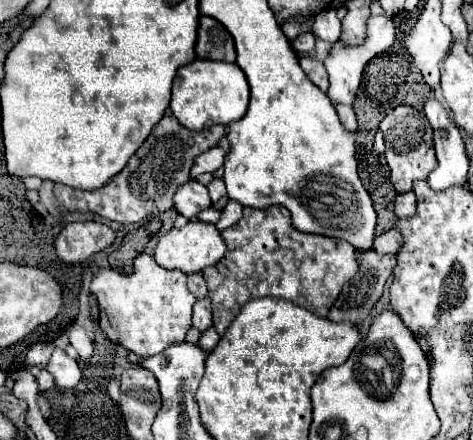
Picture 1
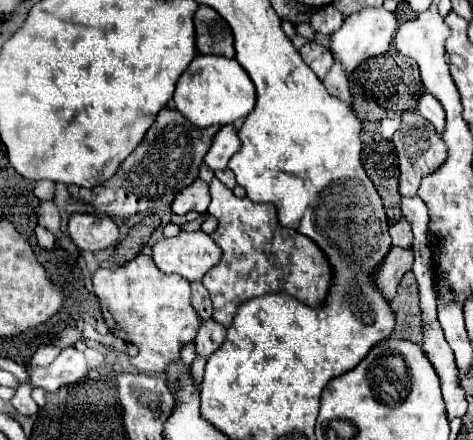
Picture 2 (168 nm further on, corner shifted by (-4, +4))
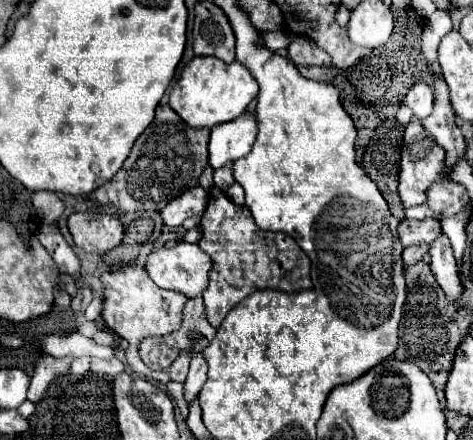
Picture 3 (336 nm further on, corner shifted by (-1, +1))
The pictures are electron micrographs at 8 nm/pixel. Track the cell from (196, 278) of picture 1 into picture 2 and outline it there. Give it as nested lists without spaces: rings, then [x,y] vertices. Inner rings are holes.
[[[191,282],[191,302],[201,318],[211,318],[211,298],[203,282]]]

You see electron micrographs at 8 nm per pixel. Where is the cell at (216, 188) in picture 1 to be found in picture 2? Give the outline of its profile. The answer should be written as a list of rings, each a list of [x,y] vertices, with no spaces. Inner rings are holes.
[[[217,178],[209,182],[209,192],[209,214],[219,220],[219,228],[211,236],[223,250],[221,262],[203,278],[213,300],[213,318],[223,326],[231,326],[237,308],[245,300],[269,292],[287,292],[313,308],[321,308],[333,284],[333,268],[325,252],[301,232],[281,226],[273,204],[257,204],[247,196],[237,198]]]

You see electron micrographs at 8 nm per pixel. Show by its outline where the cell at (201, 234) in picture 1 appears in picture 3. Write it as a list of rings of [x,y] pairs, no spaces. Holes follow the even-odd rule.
[[[178,243],[176,247],[172,249],[158,249],[158,251],[152,251],[148,255],[148,261],[146,261],[146,271],[148,271],[148,277],[162,289],[170,289],[170,291],[178,291],[178,293],[184,293],[188,299],[192,297],[198,297],[206,291],[208,287],[208,269],[212,267],[212,261],[208,261],[208,255],[194,243]]]

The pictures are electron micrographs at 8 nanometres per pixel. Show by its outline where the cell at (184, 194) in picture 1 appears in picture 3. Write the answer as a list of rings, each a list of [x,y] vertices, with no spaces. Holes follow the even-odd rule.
[[[202,187],[188,189],[188,193],[182,193],[180,197],[168,201],[168,205],[160,211],[164,225],[178,227],[186,217],[204,215],[204,205],[208,203],[208,193]]]

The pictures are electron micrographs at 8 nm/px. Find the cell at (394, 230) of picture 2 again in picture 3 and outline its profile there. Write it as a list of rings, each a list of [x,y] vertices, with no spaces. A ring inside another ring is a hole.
[[[404,219],[398,225],[398,235],[404,247],[418,245],[418,243],[432,243],[440,235],[440,221],[436,219]]]

